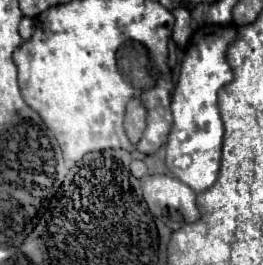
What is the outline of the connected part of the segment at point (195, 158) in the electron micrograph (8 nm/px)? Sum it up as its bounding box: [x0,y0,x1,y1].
[166,24,236,192]

